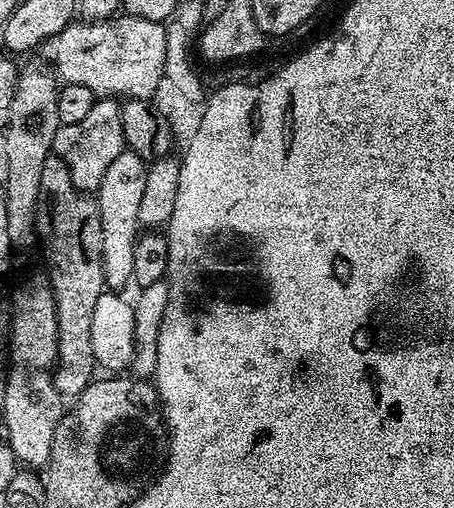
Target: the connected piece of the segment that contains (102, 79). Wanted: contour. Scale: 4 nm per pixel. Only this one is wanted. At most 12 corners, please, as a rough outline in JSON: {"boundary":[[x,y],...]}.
{"boundary":[[72,21],[53,69],[96,96],[153,99],[167,26]]}

